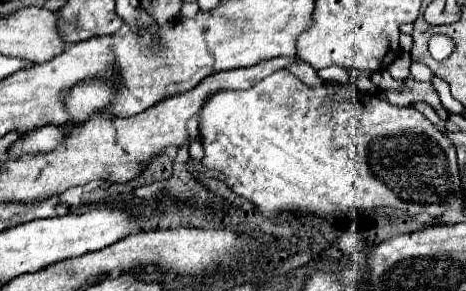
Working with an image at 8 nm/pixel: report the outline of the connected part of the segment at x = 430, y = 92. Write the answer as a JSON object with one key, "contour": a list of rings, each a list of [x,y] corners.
{"contour":[[[411,75],[404,81],[405,87],[401,92],[385,92],[381,94],[382,98],[399,107],[408,107],[415,101],[426,101],[433,106],[444,122],[448,122],[448,112],[443,107],[436,89],[430,82],[416,81]]]}

